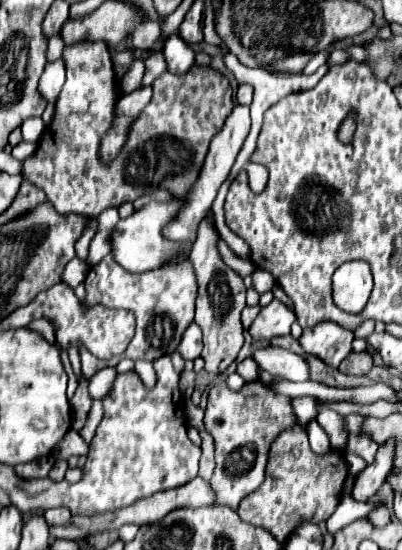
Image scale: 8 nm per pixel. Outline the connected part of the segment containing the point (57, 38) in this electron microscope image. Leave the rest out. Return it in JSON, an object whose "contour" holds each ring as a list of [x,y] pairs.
{"contour":[[[56,33],[48,41],[48,61],[54,61],[54,59],[62,57],[62,51],[64,51],[64,39],[62,39],[60,33]]]}

